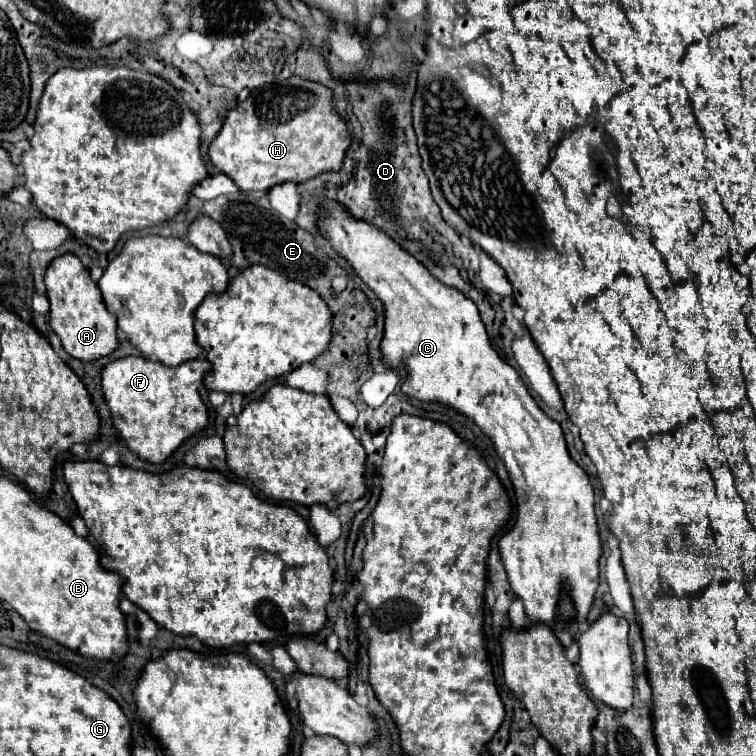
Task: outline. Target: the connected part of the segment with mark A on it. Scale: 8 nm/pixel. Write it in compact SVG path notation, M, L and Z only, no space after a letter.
M67 252L51 260L45 270L45 286L51 304L49 326L59 336L67 354L77 360L89 362L107 356L117 348L117 318L105 308L97 282L91 280L89 270L75 254Z

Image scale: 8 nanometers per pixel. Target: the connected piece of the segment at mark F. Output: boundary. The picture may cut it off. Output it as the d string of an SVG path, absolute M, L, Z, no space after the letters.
M127 356L109 362L101 370L103 398L113 426L131 452L147 462L161 464L185 438L209 426L211 406L207 402L207 388L203 386L203 374L209 368L211 364L201 358L171 368L157 360Z

